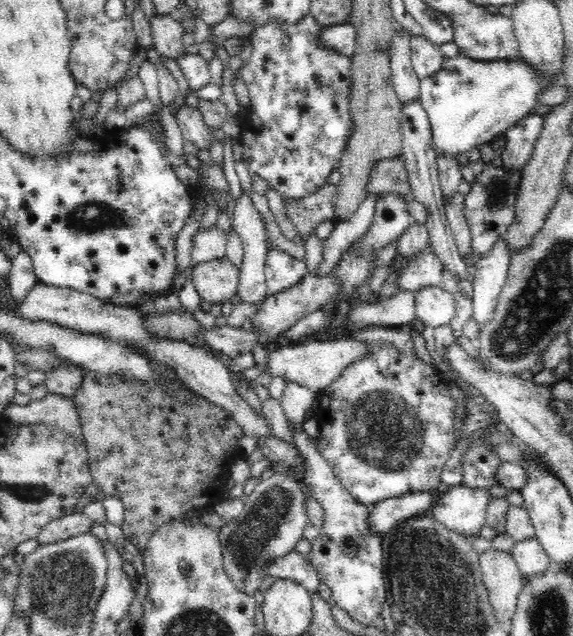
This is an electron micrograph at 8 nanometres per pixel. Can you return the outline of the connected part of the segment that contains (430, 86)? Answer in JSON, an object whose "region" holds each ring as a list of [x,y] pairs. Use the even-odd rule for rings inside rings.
{"region":[[[461,55],[444,58],[442,67],[433,76],[419,82],[419,99],[430,120],[433,150],[437,155],[457,158],[473,148],[479,149],[483,144],[490,143],[517,124],[518,120],[533,113],[537,96],[548,86],[556,84],[556,80],[552,76],[538,74],[538,70],[529,66],[522,58],[499,61],[478,61]]]}

